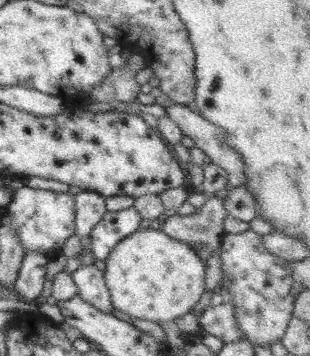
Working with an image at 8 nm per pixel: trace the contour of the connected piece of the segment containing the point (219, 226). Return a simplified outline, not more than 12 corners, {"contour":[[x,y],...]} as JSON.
{"contour":[[210,195],[193,215],[165,217],[160,230],[193,248],[219,250],[226,216]]}

